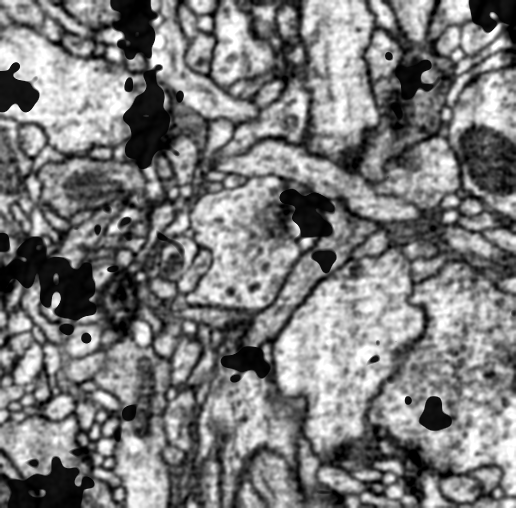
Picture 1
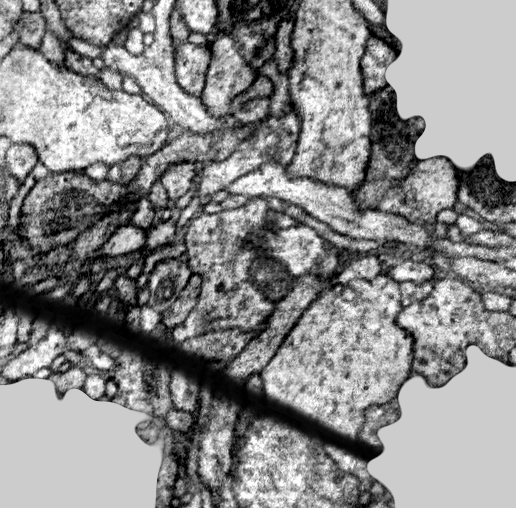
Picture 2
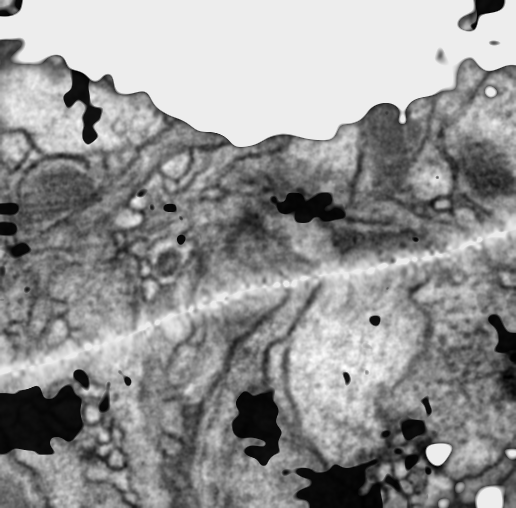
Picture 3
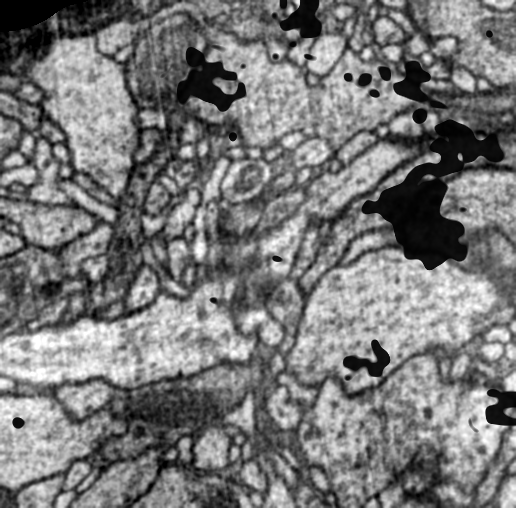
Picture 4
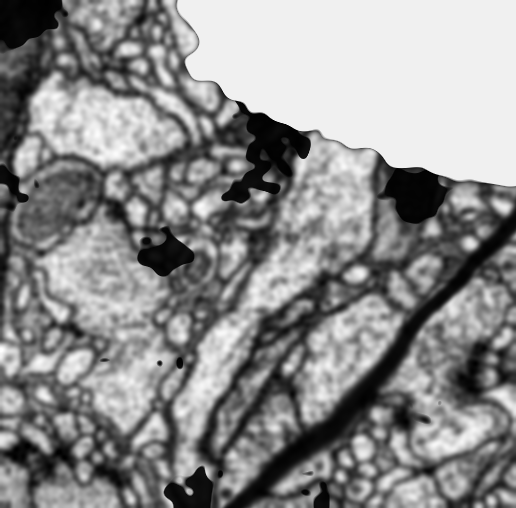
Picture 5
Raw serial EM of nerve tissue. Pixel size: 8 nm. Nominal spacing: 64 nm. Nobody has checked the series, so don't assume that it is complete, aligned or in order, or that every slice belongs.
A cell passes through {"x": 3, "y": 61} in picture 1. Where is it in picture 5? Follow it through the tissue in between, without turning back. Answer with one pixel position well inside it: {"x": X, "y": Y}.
{"x": 81, "y": 118}

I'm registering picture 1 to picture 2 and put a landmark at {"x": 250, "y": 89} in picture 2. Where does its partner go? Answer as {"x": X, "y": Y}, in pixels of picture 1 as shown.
{"x": 256, "y": 74}

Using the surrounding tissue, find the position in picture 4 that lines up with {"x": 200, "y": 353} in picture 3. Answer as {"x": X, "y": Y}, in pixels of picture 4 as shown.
{"x": 347, "y": 171}

